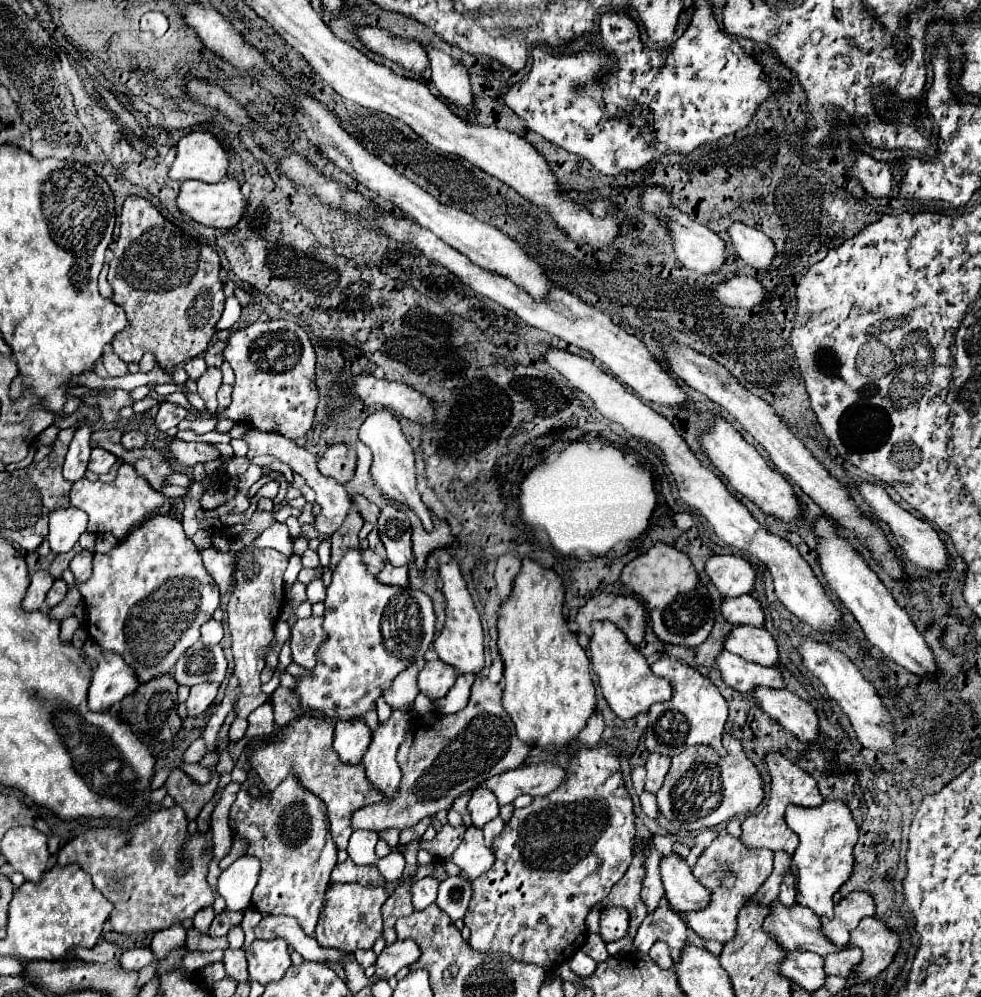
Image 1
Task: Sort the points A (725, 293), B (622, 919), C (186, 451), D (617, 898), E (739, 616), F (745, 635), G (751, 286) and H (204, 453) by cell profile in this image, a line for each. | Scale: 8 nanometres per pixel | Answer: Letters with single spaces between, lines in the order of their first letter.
A G
B
C H
D
E
F

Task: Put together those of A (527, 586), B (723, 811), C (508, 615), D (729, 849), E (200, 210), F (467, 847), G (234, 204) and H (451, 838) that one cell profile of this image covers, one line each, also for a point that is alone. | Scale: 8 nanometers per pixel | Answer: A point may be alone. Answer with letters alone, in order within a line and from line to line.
A C
B
D
E G
F
H

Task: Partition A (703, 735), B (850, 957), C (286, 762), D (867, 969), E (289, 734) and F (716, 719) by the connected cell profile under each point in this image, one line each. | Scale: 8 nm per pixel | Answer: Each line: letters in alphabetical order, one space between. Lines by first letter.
A F
B
C E
D

